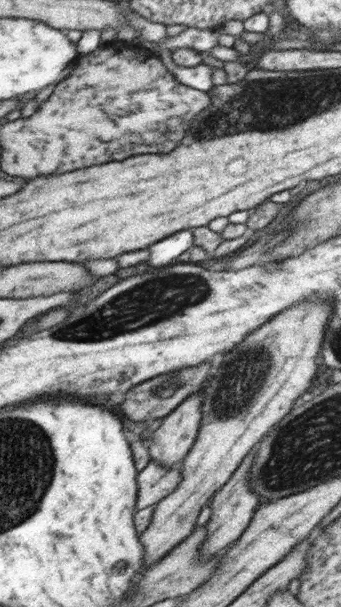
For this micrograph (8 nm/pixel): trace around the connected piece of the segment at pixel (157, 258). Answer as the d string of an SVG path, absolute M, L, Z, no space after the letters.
M186 228L171 234L147 248L150 254L146 260L146 265L149 270L172 266L172 262L190 246L193 246L192 229Z

